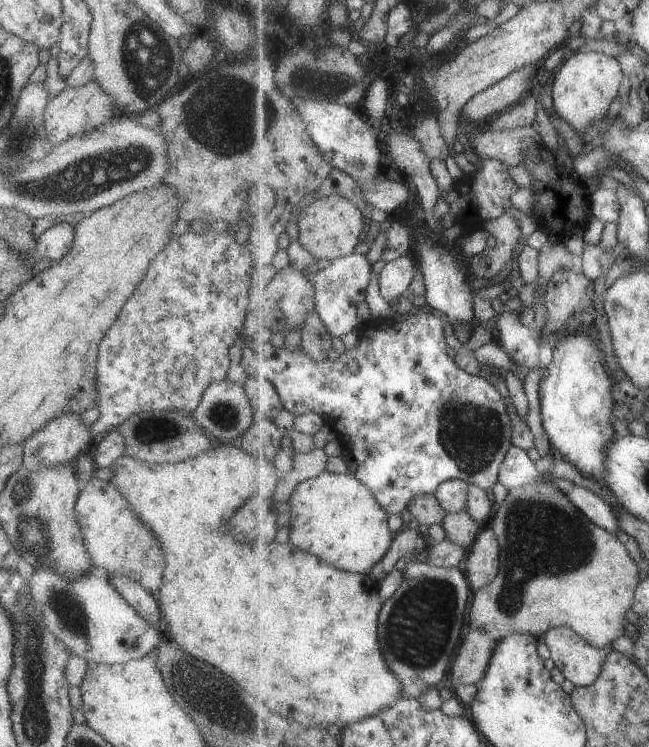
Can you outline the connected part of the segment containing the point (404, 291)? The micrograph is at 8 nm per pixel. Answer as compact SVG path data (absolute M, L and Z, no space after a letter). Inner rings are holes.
M400 256L385 264L379 274L379 291L382 298L387 302L407 295L414 281L418 261L413 257Z

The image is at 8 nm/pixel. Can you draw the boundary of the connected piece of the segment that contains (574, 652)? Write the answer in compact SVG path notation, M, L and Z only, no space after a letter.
M569 627L551 629L543 636L555 666L576 687L588 687L598 680L610 656L607 647L587 642Z

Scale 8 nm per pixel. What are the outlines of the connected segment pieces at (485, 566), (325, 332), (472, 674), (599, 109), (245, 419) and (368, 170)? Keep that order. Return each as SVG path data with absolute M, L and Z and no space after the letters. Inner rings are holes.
M493 528L479 534L467 554L466 575L474 593L498 577L500 565L500 542Z
M313 310L306 318L306 324L300 333L302 348L320 363L329 358L329 350L333 348L331 333L323 319Z
M471 630L460 646L450 670L451 689L461 684L476 685L487 672L489 661L500 638L493 639L488 631Z
M593 51L568 55L555 71L553 108L580 136L607 116L613 98L620 94L624 77L622 64L617 57Z
M226 378L207 386L202 392L197 408L192 410L190 415L196 420L199 428L202 428L208 436L215 438L218 442L232 443L235 443L240 434L249 428L254 418L254 412L244 388L229 382Z
M293 99L306 120L314 141L326 156L332 168L338 168L357 183L372 183L381 177L381 150L379 132L369 126L355 109L347 105L321 102L314 99Z

